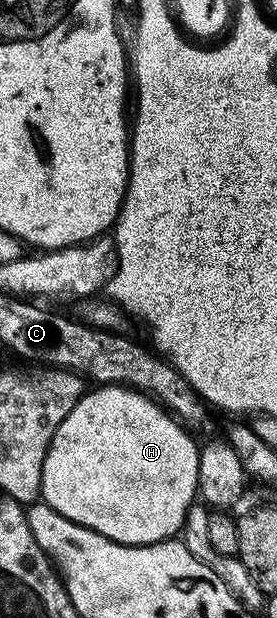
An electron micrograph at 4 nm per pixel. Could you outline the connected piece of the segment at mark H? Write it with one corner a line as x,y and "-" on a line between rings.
103,385
91,389
94,389
91,393
90,390
83,392
82,398
72,407
72,411
68,411
64,423
60,423
60,427
56,427
56,435
52,435
50,450
44,459
41,500
53,507
60,515
76,522
77,525
88,527
108,539
119,541
122,545
151,545
157,541
173,538
185,525
186,512
196,501
199,442
194,442
190,438
193,436
188,432
186,426
163,409
153,397
140,393
137,389
127,389
125,385

